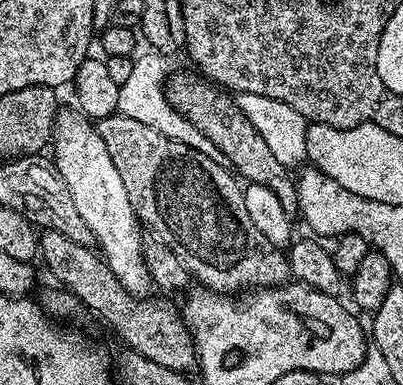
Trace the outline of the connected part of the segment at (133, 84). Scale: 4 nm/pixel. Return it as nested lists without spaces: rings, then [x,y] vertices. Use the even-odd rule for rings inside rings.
[[[158,53],[140,54],[135,59],[133,73],[129,76],[129,81],[119,87],[119,110],[118,114],[125,117],[133,117],[134,120],[141,121],[143,125],[152,126],[153,129],[159,130],[166,137],[183,142],[191,146],[198,153],[203,153],[206,157],[212,158],[213,161],[223,163],[224,158],[220,149],[209,141],[209,138],[202,135],[197,128],[190,123],[186,117],[181,116],[167,103],[165,93],[165,84],[169,79],[169,70],[167,71],[168,56]]]

